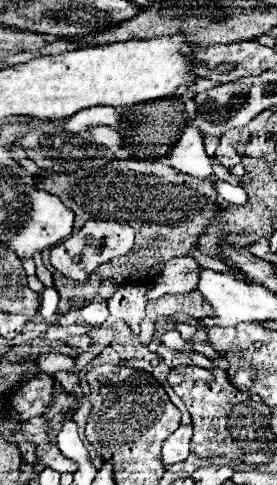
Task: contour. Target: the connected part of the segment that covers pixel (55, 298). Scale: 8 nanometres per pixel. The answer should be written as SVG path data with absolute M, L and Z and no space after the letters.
M54 287L44 289L42 305L40 305L40 315L42 315L44 319L50 319L50 317L56 313L56 309L58 309L58 301L60 301L60 295L58 295L58 291L56 291Z

